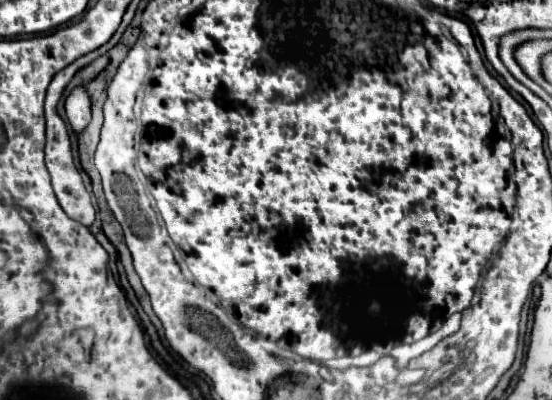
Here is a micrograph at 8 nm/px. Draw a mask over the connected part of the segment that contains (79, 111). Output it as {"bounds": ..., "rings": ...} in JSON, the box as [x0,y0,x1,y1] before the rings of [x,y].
{"bounds":[65,87,91,133],"rings":[[[75,87],[71,91],[71,95],[65,101],[65,111],[67,111],[67,119],[73,131],[81,133],[91,121],[91,101],[85,87]]]}

